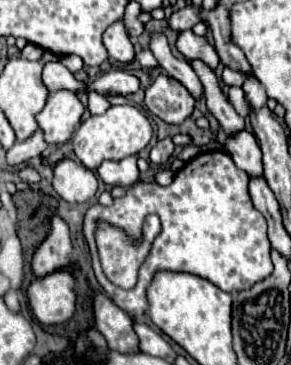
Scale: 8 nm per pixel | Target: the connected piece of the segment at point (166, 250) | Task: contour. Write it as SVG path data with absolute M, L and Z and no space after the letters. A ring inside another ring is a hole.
M222 150L202 152L192 158L174 174L174 180L168 186L160 186L156 182L138 182L128 188L122 198L114 198L112 206L90 206L84 216L84 236L90 248L96 280L108 298L130 318L140 318L146 314L146 288L150 286L156 272L192 272L194 276L210 280L224 292L248 290L248 286L254 286L272 272L266 222L250 200L248 174L236 168L232 158ZM148 214L160 216L162 232L154 238L154 246L140 266L138 284L132 290L118 288L104 276L96 258L94 224L96 220L108 220L128 230L128 234L138 236L144 216Z

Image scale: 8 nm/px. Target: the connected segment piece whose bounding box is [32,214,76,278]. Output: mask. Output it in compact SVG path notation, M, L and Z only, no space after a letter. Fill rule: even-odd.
M52 216L52 226L48 238L36 248L32 258L32 272L34 276L42 278L44 274L52 274L56 270L68 268L74 264L72 244L70 244L70 230L68 224L60 216Z

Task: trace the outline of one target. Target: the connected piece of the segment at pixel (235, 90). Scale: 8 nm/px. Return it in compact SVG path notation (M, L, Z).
M230 86L228 88L228 100L230 104L234 106L234 110L240 114L240 116L248 116L250 114L250 106L246 104L246 98L244 98L244 90L238 88L238 86Z

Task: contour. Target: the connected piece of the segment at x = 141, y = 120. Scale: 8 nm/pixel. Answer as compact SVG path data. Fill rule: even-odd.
M126 104L126 106L110 106L104 114L90 116L88 120L84 120L74 134L72 144L78 160L86 168L98 170L98 166L104 160L122 160L126 156L138 154L148 146L150 138L152 138L152 126L148 118L138 108Z

